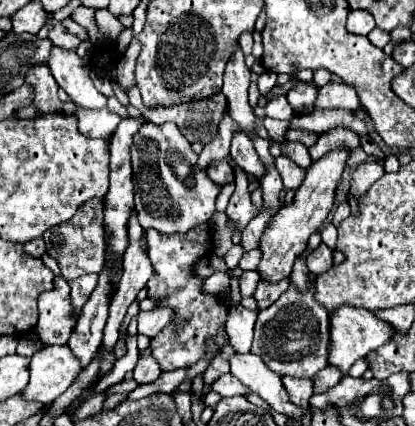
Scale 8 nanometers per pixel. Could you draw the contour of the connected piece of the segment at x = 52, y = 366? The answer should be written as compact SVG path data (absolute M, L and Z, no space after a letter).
M46 346L32 356L30 382L22 390L26 400L50 404L76 382L82 366L68 346Z

